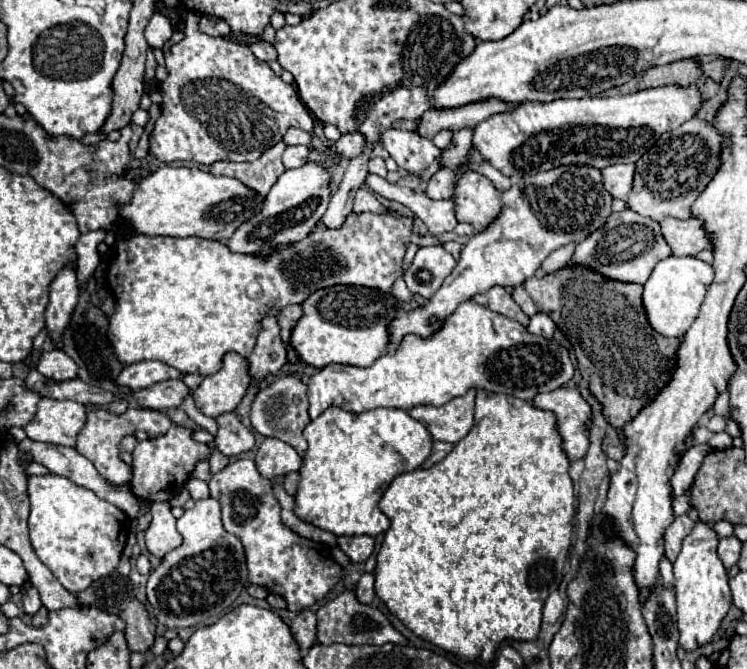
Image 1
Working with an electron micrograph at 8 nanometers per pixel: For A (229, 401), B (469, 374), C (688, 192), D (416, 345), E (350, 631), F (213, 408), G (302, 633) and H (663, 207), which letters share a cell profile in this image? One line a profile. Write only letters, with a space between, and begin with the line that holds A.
A F
B D
C H
E
G

